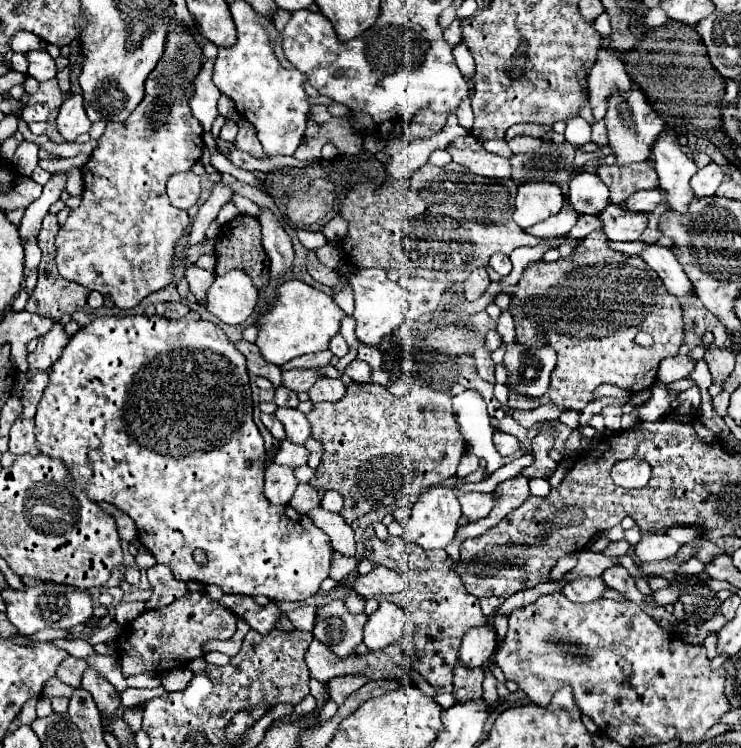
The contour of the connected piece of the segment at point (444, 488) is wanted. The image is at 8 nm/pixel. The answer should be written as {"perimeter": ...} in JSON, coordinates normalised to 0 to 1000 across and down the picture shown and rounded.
{"perimeter":[[[618,640],[613,648],[586,648],[578,656],[572,656],[564,664],[564,670],[559,672],[553,691],[543,699],[545,721],[559,723],[572,734],[599,734],[610,723],[610,718],[618,707],[618,694],[621,694],[623,686],[621,686],[621,672],[618,672],[618,664],[615,664],[615,654],[626,646],[629,646],[626,640]]]}

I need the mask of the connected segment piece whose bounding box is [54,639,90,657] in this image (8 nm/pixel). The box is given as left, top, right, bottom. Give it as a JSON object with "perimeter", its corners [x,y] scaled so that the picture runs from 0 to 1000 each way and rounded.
{"perimeter":[[[78,854],[78,857],[73,857],[73,862],[89,868],[89,870],[92,870],[94,876],[100,876],[100,878],[116,878],[116,876],[121,873],[121,862],[119,862],[119,868],[113,870],[113,857],[89,857],[89,854]]]}

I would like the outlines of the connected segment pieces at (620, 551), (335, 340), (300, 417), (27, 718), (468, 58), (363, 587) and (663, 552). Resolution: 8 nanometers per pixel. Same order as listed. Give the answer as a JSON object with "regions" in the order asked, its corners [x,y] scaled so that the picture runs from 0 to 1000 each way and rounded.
{"regions":[[[[839,721],[839,723],[823,726],[821,734],[815,734],[812,739],[815,739],[815,742],[823,742],[823,745],[839,745],[839,742],[848,739],[848,734],[850,734],[850,726],[845,726],[845,721]]],[[[456,445],[453,451],[448,451],[448,456],[445,456],[445,469],[453,475],[453,477],[464,477],[467,472],[470,472],[470,461],[467,461],[467,456],[464,456],[464,451]]],[[[375,544],[372,557],[381,563],[381,568],[386,574],[386,584],[391,590],[413,592],[413,587],[418,584],[418,568],[416,568],[413,552],[408,552],[402,547],[391,547],[391,544]]],[[[43,934],[43,937],[32,940],[22,963],[23,968],[26,967],[27,969],[43,969],[46,961],[49,961],[49,937]]],[[[621,55],[615,63],[613,63],[613,76],[615,76],[615,84],[618,84],[618,92],[634,103],[640,98],[640,79],[637,79],[637,71],[634,71],[634,63],[629,60],[629,55]]],[[[505,758],[497,769],[486,769],[478,779],[478,790],[491,798],[499,801],[505,795],[526,795],[526,793],[540,793],[545,790],[548,782],[545,777],[540,777],[540,769],[524,758]]],[[[883,713],[883,715],[866,715],[864,726],[858,729],[858,742],[866,753],[880,753],[880,750],[899,750],[915,742],[918,726],[904,721],[896,713]]]]}

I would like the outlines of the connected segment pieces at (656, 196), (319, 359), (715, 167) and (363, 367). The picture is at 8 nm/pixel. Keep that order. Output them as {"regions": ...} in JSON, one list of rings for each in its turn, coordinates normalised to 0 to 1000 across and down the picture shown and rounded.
{"regions":[[[[891,250],[874,253],[874,255],[861,255],[856,258],[842,274],[842,282],[861,282],[861,285],[880,285],[885,274],[896,271],[896,258],[891,258]]],[[[432,469],[432,472],[424,472],[424,475],[399,477],[399,480],[389,483],[389,488],[381,488],[378,493],[381,493],[381,496],[397,493],[397,491],[405,491],[405,493],[426,493],[426,491],[440,488],[445,480],[448,480],[448,472],[445,472],[445,469]]],[[[955,218],[953,223],[942,226],[939,234],[934,237],[931,242],[931,250],[937,255],[939,263],[953,263],[953,261],[964,261],[969,247],[974,245],[974,237],[977,237],[977,229],[969,218]]],[[[478,480],[475,485],[470,485],[467,496],[464,496],[470,504],[475,504],[478,512],[497,512],[499,509],[499,488],[486,483],[486,480]]]]}

